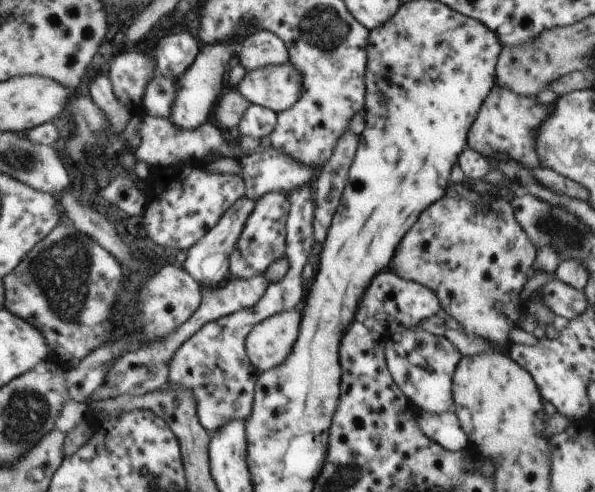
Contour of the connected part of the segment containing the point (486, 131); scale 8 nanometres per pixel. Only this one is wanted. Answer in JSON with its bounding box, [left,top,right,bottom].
[467,86,551,167]

